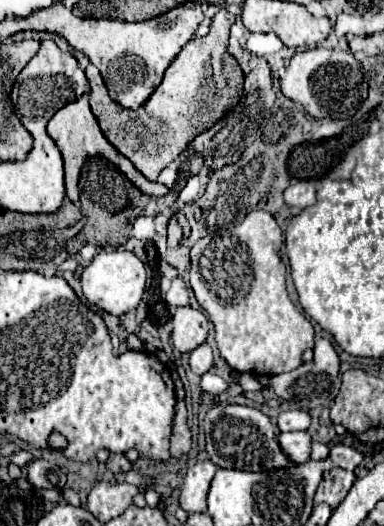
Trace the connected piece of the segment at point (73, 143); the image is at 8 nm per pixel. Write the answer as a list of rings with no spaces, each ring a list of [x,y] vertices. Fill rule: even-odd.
[[[78,99],[74,103],[68,103],[66,107],[62,107],[62,111],[58,111],[50,123],[48,123],[48,135],[54,139],[54,143],[58,145],[60,153],[62,153],[62,159],[64,159],[64,171],[66,171],[66,195],[68,199],[78,205],[78,177],[80,177],[80,169],[82,165],[90,159],[90,157],[104,157],[108,159],[112,165],[116,165],[144,195],[154,195],[154,197],[162,197],[168,193],[168,187],[160,185],[160,183],[152,183],[148,181],[124,155],[120,155],[108,141],[106,137],[102,135],[92,111],[90,111],[90,105],[88,105],[88,99]]]

